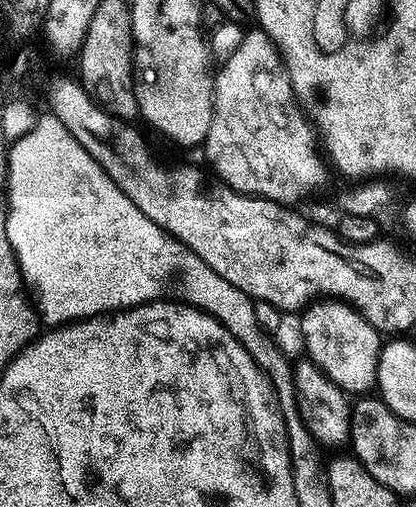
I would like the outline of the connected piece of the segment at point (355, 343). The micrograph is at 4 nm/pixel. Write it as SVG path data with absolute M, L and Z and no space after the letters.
M318 300L307 305L301 311L300 317L302 317L302 342L310 353L307 354L309 361L317 364L323 374L328 375L340 389L346 391L347 395L362 396L375 389L378 381L378 353L382 350L384 342L379 331L374 330L372 324L364 320L364 316L360 316L354 307L346 305L345 302Z

